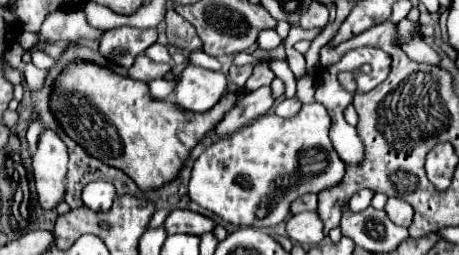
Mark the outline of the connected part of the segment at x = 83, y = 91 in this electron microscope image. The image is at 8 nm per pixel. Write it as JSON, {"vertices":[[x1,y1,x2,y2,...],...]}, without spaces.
{"vertices":[[75,61,65,67,53,87,51,111,67,135,87,149,89,155,127,173,145,193,171,183,189,159,191,149,241,97,243,95,227,93,211,111,191,113,179,109,175,103,153,101,147,83,115,75,95,63]]}

